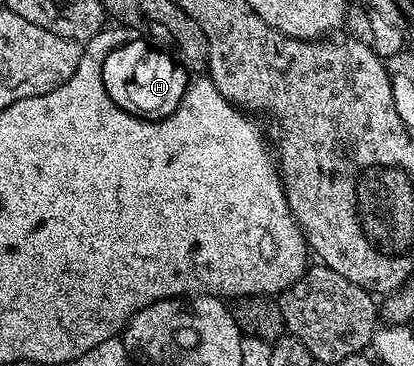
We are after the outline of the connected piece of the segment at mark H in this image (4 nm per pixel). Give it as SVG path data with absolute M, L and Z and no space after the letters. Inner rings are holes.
M132 39L119 48L113 46L101 65L101 79L105 91L118 108L151 121L166 119L183 100L190 73L169 52L142 39Z

